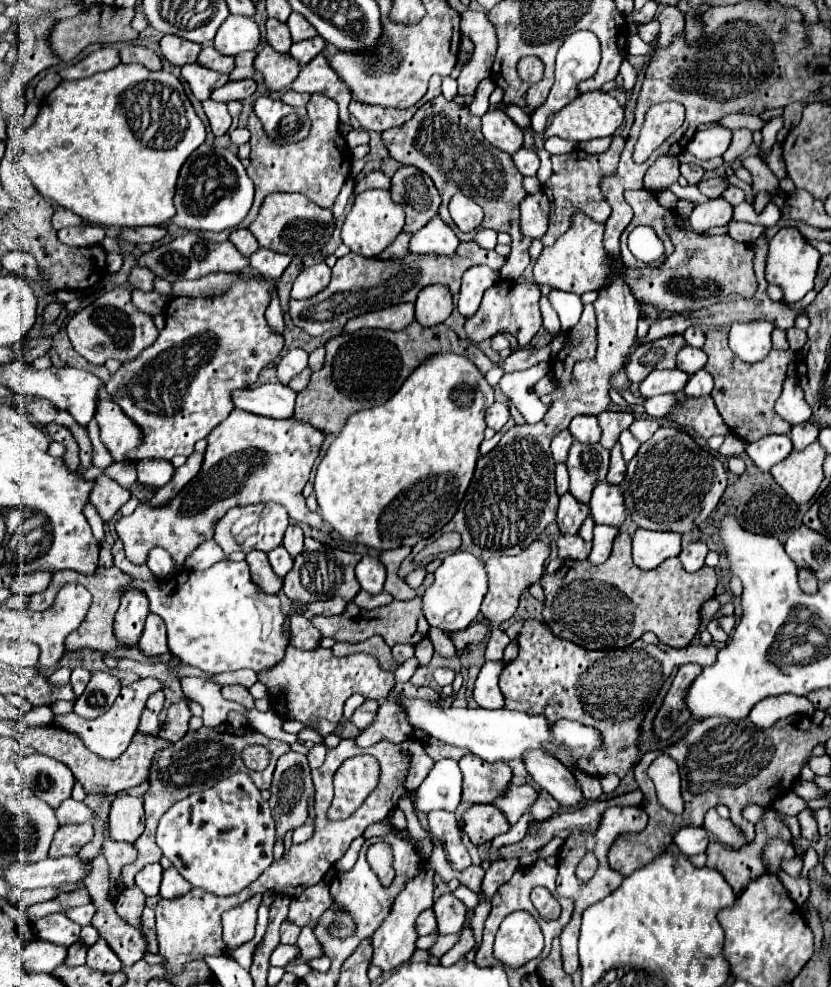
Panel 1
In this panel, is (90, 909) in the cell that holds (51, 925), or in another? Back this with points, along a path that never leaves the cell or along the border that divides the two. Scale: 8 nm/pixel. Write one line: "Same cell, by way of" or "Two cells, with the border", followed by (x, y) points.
Two cells, with the border (63, 913), (68, 918), (70, 918), (70, 920), (77, 922), (81, 927)

